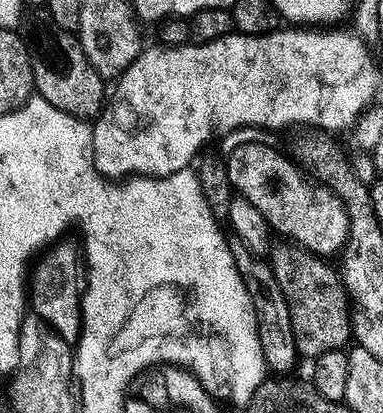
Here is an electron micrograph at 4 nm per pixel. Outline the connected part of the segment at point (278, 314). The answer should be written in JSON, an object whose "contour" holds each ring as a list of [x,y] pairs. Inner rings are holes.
{"contour":[[[236,235],[228,236],[229,251],[233,251],[233,263],[237,263],[237,271],[245,283],[245,291],[249,291],[249,299],[253,303],[253,311],[257,319],[257,331],[261,339],[263,358],[268,370],[275,375],[287,375],[297,362],[295,340],[293,339],[293,323],[289,319],[289,303],[285,303],[285,295],[281,295],[281,287],[277,283],[277,275],[273,275],[273,267],[266,256],[252,251],[244,239]]]}

